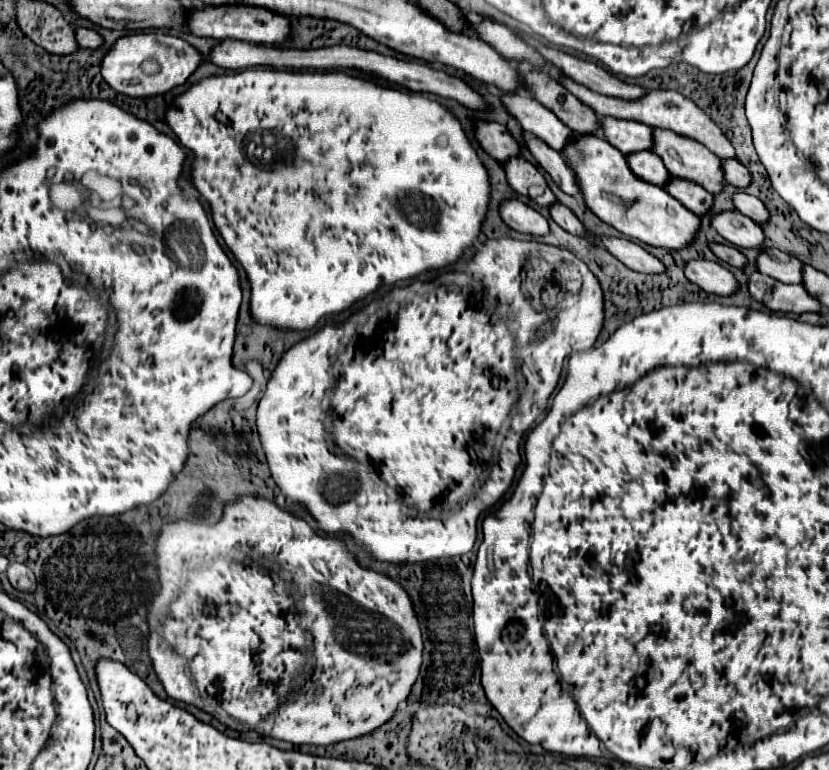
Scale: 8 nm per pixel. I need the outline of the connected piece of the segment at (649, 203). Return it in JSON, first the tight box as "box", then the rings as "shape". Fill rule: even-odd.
{"box":[564,134,700,250],"shape":[[[592,134],[592,136],[584,136],[584,138],[576,138],[574,146],[568,146],[564,152],[564,158],[572,162],[574,172],[578,176],[580,182],[580,190],[584,196],[586,206],[606,224],[614,226],[618,232],[636,238],[648,246],[656,246],[656,248],[668,248],[668,250],[682,250],[688,248],[692,244],[692,240],[696,238],[698,230],[700,230],[700,216],[696,216],[694,212],[686,210],[674,196],[670,196],[664,188],[654,186],[650,182],[644,182],[640,178],[636,178],[636,174],[632,174],[628,160],[624,154],[620,154],[620,150],[616,150],[610,142],[606,142],[604,138]],[[578,152],[584,154],[584,160],[578,156]]]}

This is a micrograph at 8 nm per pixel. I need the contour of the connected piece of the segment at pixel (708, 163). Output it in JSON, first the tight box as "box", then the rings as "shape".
{"box":[654,128,726,194],"shape":[[[660,128],[654,130],[654,136],[656,136],[654,152],[664,160],[666,168],[672,176],[692,180],[712,194],[718,194],[724,190],[726,180],[724,180],[724,172],[722,172],[722,160],[716,154],[712,154],[706,146],[702,146],[696,140],[690,140],[690,138],[684,138],[680,134],[674,134],[670,130],[660,130]]]}

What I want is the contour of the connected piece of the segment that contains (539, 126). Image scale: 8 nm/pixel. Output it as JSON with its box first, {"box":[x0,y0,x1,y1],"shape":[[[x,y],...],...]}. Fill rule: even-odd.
{"box":[502,90,576,154],"shape":[[[522,90],[520,94],[504,94],[502,102],[508,112],[518,118],[524,132],[540,138],[560,154],[564,152],[564,146],[568,146],[568,142],[576,136],[566,124],[556,118],[556,114],[544,108],[526,90]]]}

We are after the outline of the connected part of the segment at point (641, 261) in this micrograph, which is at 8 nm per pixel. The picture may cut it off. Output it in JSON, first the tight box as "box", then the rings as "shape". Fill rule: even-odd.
{"box":[602,238,666,274],"shape":[[[602,238],[602,242],[610,254],[614,254],[620,262],[624,262],[634,272],[642,272],[642,274],[664,274],[666,272],[666,266],[656,256],[652,256],[642,246],[630,240]]]}

